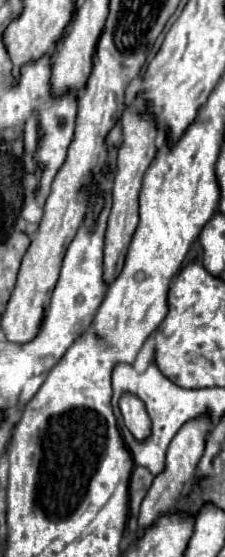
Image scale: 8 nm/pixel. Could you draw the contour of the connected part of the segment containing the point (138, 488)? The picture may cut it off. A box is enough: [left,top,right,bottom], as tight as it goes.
[130,467,154,517]

